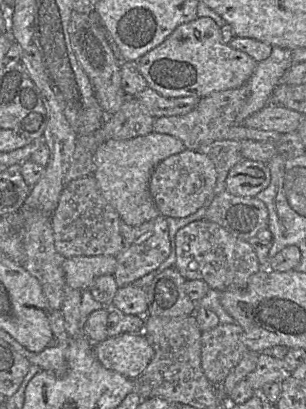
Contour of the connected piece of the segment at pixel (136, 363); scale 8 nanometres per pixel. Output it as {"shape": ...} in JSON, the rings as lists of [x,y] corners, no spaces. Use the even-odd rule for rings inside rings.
{"shape":[[[144,332],[122,333],[96,343],[94,352],[105,368],[137,379],[153,357],[153,346]]]}

